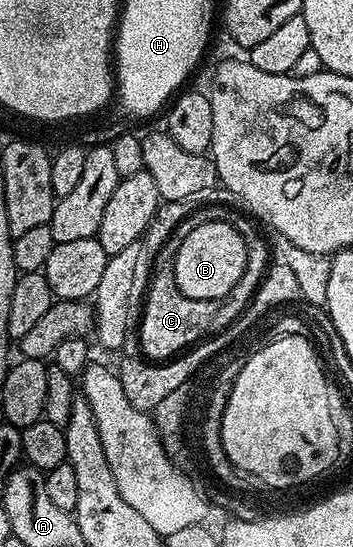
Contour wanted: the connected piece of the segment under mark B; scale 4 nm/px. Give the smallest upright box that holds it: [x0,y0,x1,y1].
[175,218,245,301]

